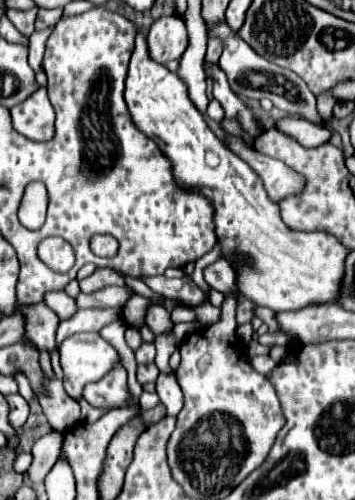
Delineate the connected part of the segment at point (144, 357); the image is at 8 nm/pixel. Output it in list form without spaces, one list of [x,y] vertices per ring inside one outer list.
[[[142,344],[142,346],[136,350],[136,362],[138,362],[138,364],[154,362],[154,356],[156,356],[154,344]]]

